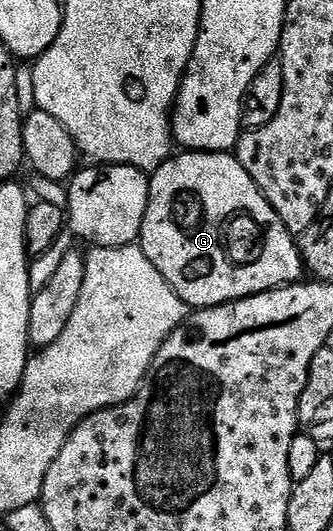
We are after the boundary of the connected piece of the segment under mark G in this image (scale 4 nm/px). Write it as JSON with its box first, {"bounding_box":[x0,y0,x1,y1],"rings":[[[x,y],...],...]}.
{"bounding_box":[140,150,304,310],"rings":[[[182,150],[177,154],[171,155],[170,159],[163,162],[154,171],[150,176],[148,210],[144,214],[140,246],[144,250],[144,254],[148,254],[148,262],[152,262],[152,266],[156,266],[156,270],[160,270],[160,274],[164,274],[164,278],[176,290],[176,294],[187,306],[194,310],[215,308],[221,304],[231,304],[233,300],[243,300],[273,288],[284,288],[287,284],[299,283],[304,276],[302,253],[298,250],[297,239],[287,230],[284,222],[280,222],[276,210],[272,210],[272,206],[266,201],[264,194],[256,186],[256,182],[252,182],[248,170],[244,170],[244,166],[240,166],[237,155],[230,152],[192,152]]]}

